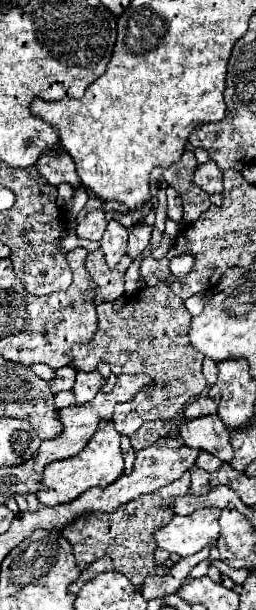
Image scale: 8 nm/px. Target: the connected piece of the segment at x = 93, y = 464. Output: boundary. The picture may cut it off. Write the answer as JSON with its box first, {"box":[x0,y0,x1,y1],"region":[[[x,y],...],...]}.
{"box":[37,420,123,506],"region":[[[101,420],[97,432],[93,434],[93,438],[89,440],[89,444],[75,454],[73,458],[65,458],[65,460],[57,460],[45,466],[45,476],[43,476],[43,484],[45,490],[37,492],[37,498],[43,506],[55,506],[55,504],[65,504],[71,502],[73,498],[77,498],[79,494],[83,494],[85,490],[97,486],[97,488],[105,488],[107,484],[111,484],[113,480],[117,480],[117,476],[123,472],[123,458],[121,458],[121,450],[119,450],[119,432],[115,430],[115,422],[113,420]]]}

